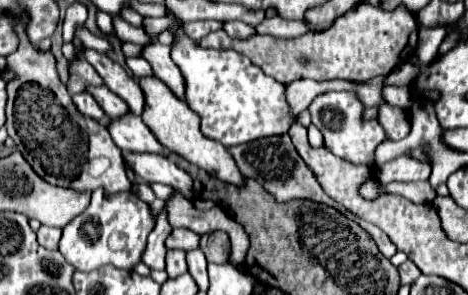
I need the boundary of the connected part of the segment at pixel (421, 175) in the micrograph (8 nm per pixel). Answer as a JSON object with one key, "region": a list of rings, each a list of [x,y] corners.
{"region":[[[397,157],[385,165],[377,165],[377,179],[381,183],[389,181],[427,181],[431,175],[431,165],[413,157]]]}

